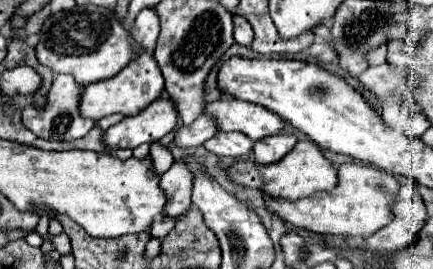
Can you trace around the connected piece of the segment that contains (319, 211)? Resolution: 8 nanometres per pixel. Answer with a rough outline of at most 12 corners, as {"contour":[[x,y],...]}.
{"contour":[[341,163],[331,191],[265,197],[315,233],[365,239],[391,221],[399,181]]}

